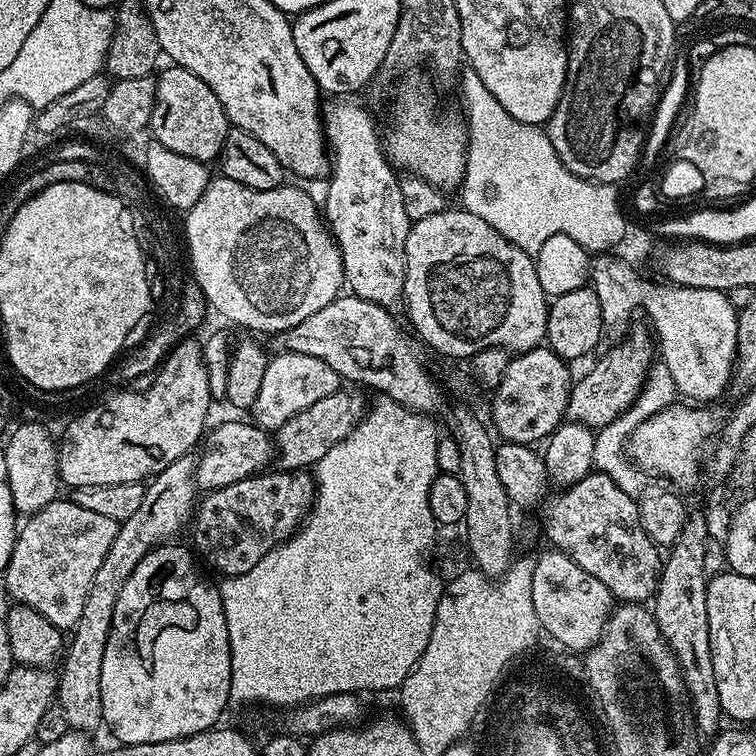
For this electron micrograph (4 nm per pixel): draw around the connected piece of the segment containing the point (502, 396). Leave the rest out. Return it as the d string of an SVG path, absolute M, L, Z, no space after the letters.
M547 346L513 355L506 366L506 374L502 374L499 386L491 393L490 424L495 435L509 444L529 446L535 445L535 440L543 441L551 436L568 411L568 399L574 383L574 376L568 373L568 368L566 361L555 356Z

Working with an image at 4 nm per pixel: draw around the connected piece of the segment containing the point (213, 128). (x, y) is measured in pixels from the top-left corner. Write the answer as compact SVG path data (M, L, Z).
M168 66L161 76L155 77L155 82L151 139L166 146L166 150L174 150L174 154L186 154L186 158L205 162L215 161L230 127L226 110L222 110L222 102L218 102L218 94L214 94L198 74L190 74L190 70L175 66Z

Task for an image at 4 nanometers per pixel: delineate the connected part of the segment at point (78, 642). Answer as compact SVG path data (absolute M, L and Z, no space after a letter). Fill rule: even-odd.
M195 455L183 456L170 462L166 470L147 481L137 512L130 514L130 518L119 521L120 529L114 543L110 545L106 558L102 558L102 566L98 566L98 571L94 573L94 582L90 582L90 590L86 593L86 602L82 606L82 615L70 629L70 639L58 668L56 700L66 714L69 729L92 734L96 727L104 724L102 658L106 655L106 642L110 638L114 606L118 606L118 594L122 594L126 578L134 574L134 566L138 566L138 562L142 562L142 558L146 558L146 554L153 548L159 548L161 544L171 541L175 537L172 535L184 522L186 524L189 521L198 500L195 482L197 461Z

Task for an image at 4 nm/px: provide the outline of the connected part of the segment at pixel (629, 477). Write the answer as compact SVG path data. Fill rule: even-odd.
M663 362L653 363L652 368L648 371L648 379L645 381L644 388L640 391L639 398L614 422L597 429L593 469L606 474L620 490L630 494L632 499L639 500L644 496L649 496L654 490L654 484L652 484L654 480L649 473L641 471L632 461L628 460L626 455L628 436L646 418L652 417L654 414L661 412L662 409L668 408L669 405L675 403L677 394L676 383L673 382L670 370L666 368Z

